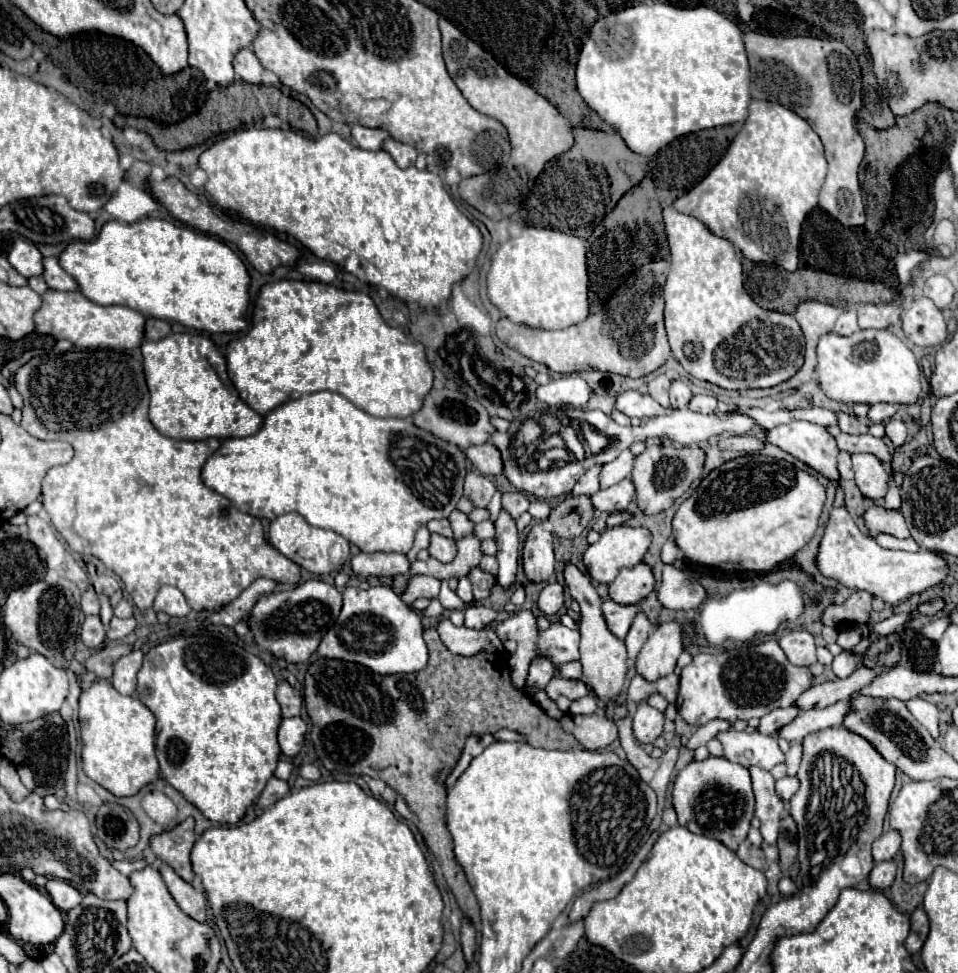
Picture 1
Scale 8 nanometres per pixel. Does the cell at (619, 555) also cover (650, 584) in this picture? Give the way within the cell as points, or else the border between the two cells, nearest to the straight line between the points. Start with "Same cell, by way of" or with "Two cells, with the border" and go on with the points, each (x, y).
Two cells, with the border (609, 586), (610, 583), (612, 583), (612, 581), (616, 579), (618, 573), (623, 568), (635, 567), (640, 561), (644, 560)

